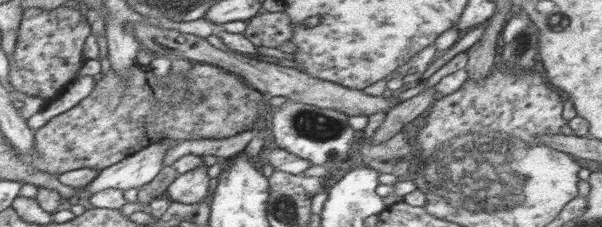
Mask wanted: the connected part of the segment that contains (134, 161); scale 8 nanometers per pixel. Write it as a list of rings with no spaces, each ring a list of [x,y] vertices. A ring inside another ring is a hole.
[[[165,140],[151,144],[149,147],[136,151],[133,155],[127,156],[125,159],[102,169],[98,172],[97,177],[84,189],[87,195],[91,197],[104,189],[119,189],[127,191],[127,189],[138,189],[139,187],[153,181],[155,176],[161,171],[163,165],[163,156],[169,151],[169,146],[165,146]]]

